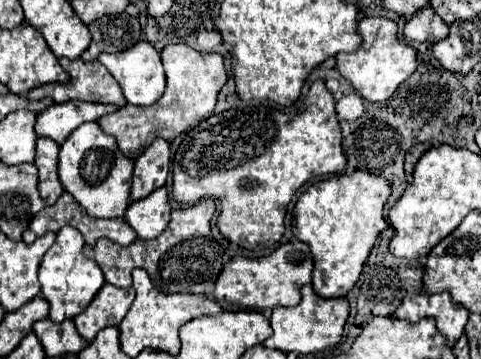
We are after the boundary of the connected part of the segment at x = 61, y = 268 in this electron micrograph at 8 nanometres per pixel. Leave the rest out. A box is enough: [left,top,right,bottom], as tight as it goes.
[39,226,105,322]

